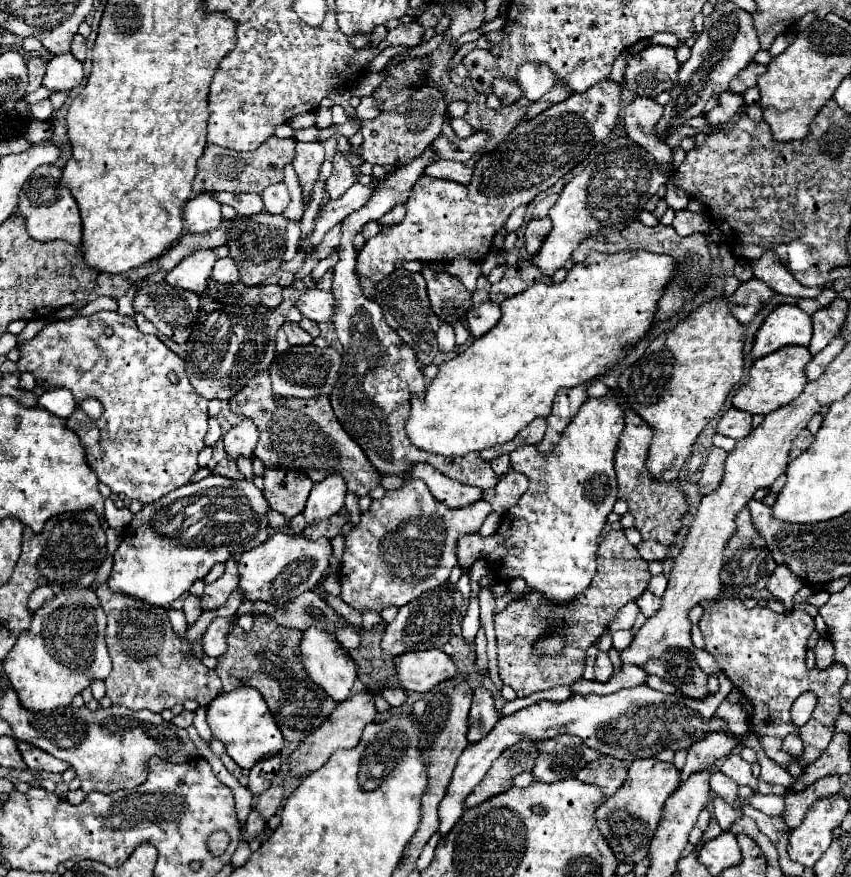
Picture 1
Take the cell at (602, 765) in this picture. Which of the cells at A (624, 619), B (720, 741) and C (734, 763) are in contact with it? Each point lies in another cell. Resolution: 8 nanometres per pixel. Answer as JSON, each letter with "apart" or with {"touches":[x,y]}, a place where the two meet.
{"A":"apart","B":"apart","C":"apart"}

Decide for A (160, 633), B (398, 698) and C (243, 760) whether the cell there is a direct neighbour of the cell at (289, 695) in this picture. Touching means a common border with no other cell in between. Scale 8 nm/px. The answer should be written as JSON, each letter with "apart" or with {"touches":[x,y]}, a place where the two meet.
{"A":{"touches":[219,678]},"B":"apart","C":{"touches":[253,688]}}

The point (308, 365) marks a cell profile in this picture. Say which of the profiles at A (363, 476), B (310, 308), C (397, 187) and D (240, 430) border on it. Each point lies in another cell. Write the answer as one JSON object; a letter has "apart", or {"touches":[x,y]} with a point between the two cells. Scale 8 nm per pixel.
{"A":{"touches":[290,396]},"B":"apart","C":{"touches":[338,375]},"D":"apart"}

